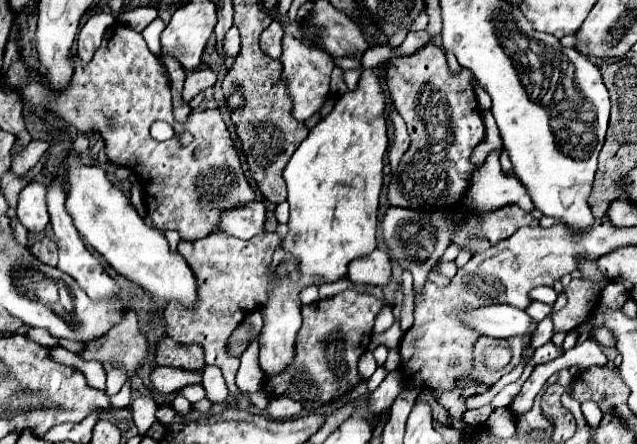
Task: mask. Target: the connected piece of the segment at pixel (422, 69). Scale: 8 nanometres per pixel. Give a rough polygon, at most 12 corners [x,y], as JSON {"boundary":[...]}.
{"boundary":[[429,43],[385,83],[411,137],[391,205],[453,205],[485,137],[469,69]]}

